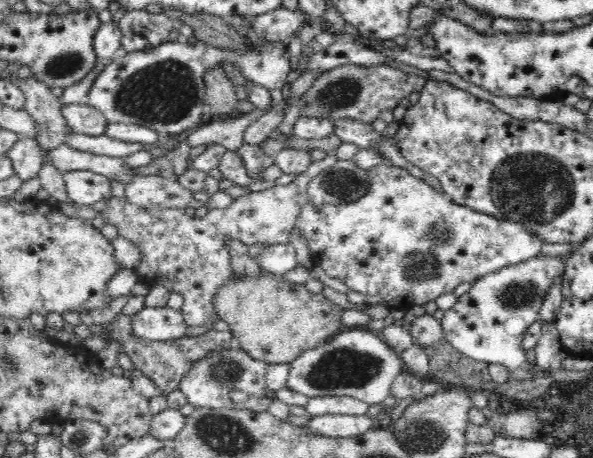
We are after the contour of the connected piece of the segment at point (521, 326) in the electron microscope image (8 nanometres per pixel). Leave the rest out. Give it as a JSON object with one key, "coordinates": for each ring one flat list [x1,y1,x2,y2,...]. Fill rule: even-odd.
{"coordinates":[[535,256,525,262,515,264,515,266,507,266,507,268,499,269,497,272,491,272,479,278,469,292,459,296,453,308,445,311,445,317,441,321,444,337,460,353,473,360,505,366,513,381,531,381,533,374,535,374,535,367,533,367,534,364,527,361,526,350,521,345,521,340,523,340,525,332,538,321,539,312,548,291,554,286,554,281,562,279,564,273,565,264,562,258]]}

